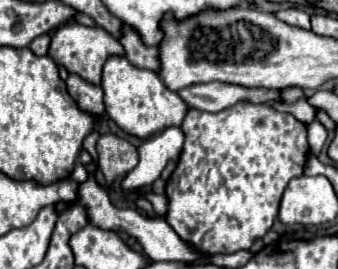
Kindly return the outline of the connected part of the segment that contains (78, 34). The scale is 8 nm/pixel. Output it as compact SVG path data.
M66 24L56 30L52 36L52 44L48 50L48 56L54 58L56 64L64 66L68 72L74 72L82 76L84 80L92 84L100 84L102 78L102 66L110 56L124 56L122 44L110 36L104 28L100 26L82 26L82 24Z

